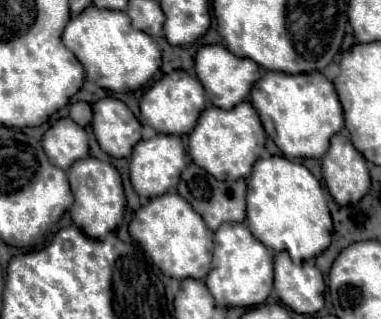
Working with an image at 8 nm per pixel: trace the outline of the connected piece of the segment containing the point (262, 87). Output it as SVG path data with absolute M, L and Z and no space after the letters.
M267 71L251 89L251 105L257 109L267 137L283 151L285 157L319 159L329 147L331 135L343 129L343 109L333 83L323 73L277 73Z

